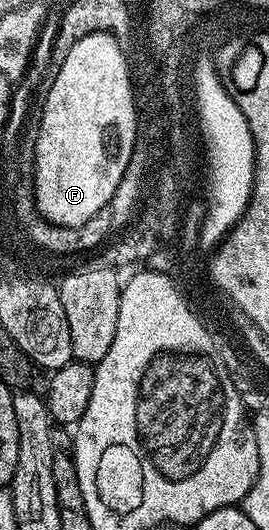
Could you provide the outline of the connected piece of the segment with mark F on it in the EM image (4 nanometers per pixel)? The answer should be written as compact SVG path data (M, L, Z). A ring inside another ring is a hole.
M97 32L90 33L78 40L71 47L69 54L66 55L65 62L54 79L53 86L45 97L44 109L41 111L41 125L38 131L35 161L35 208L39 210L39 216L43 220L57 227L81 227L87 221L99 213L105 212L109 207L108 200L112 196L117 196L118 190L123 186L123 172L126 171L127 164L134 151L137 133L137 109L136 109L136 90L133 88L132 71L130 68L129 54L125 46L121 43L115 33Z

